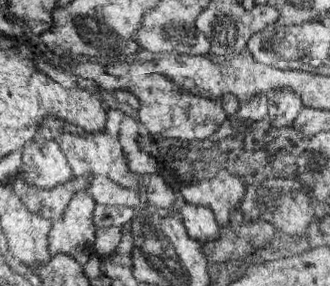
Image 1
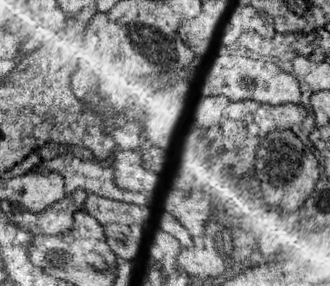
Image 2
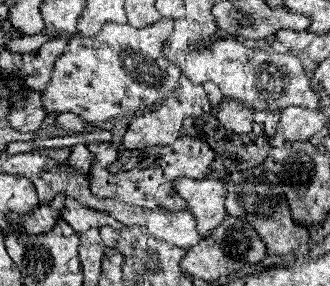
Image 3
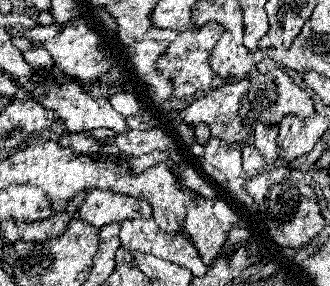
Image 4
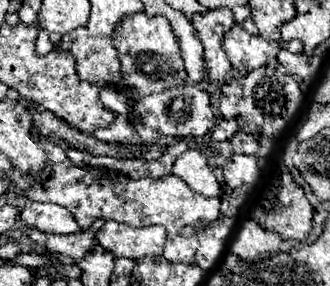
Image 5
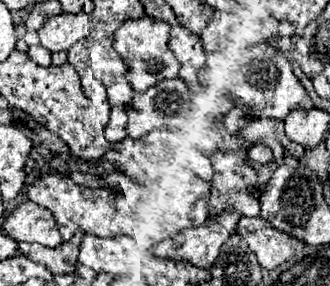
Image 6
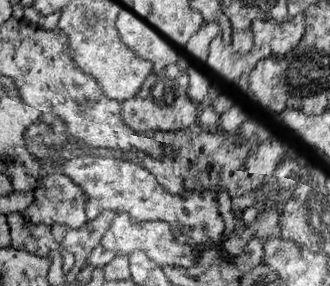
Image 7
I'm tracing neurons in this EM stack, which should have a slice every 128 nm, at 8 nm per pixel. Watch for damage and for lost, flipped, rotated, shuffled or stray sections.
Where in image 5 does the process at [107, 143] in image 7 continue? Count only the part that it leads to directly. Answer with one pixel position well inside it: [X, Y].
[48, 81]

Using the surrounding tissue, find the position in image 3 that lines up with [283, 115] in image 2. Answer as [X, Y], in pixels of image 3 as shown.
[302, 119]

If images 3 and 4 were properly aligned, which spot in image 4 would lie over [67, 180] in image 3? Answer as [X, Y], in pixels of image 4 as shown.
[88, 167]

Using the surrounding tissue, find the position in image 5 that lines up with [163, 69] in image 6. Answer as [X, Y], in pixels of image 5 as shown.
[171, 77]

